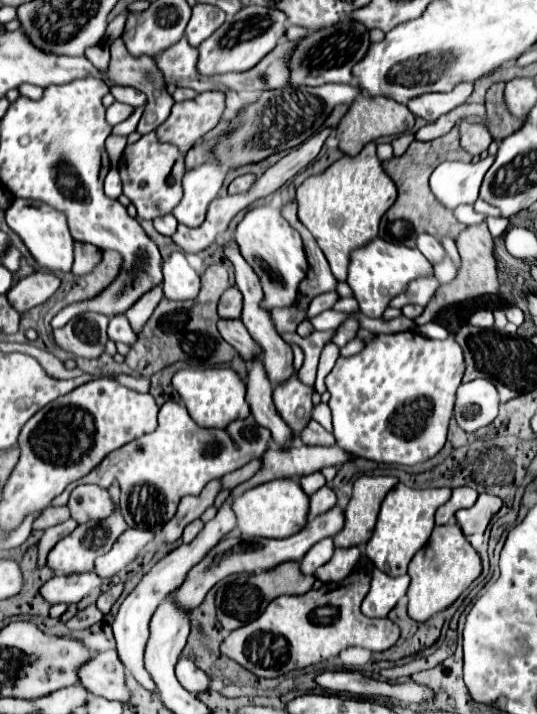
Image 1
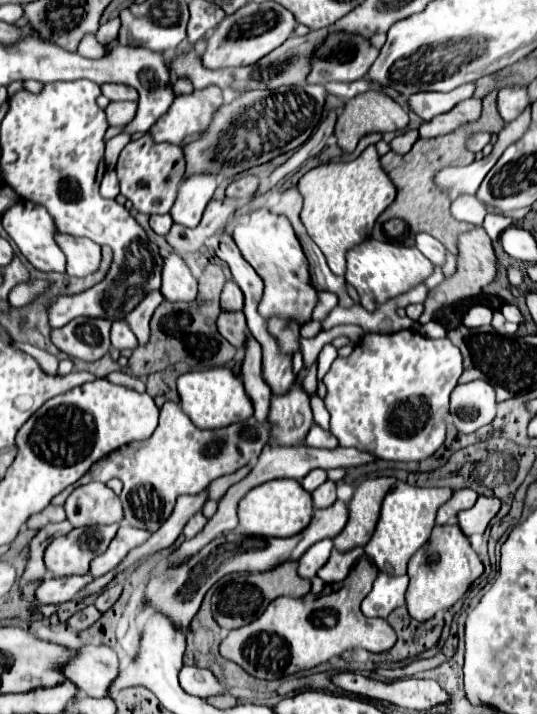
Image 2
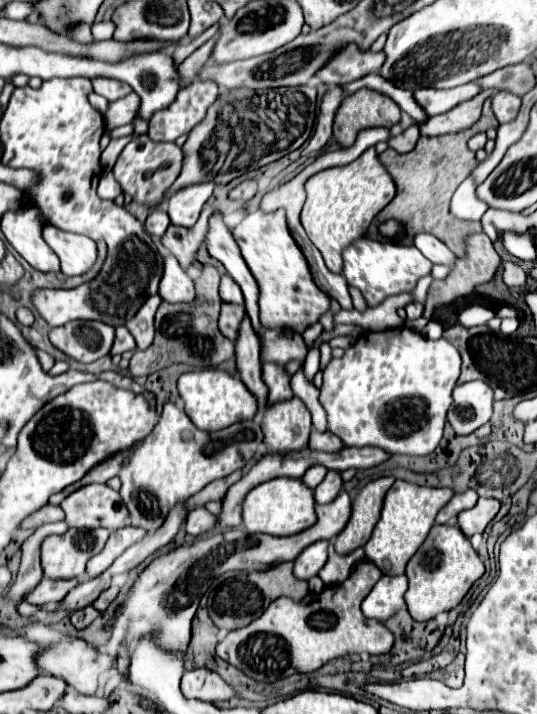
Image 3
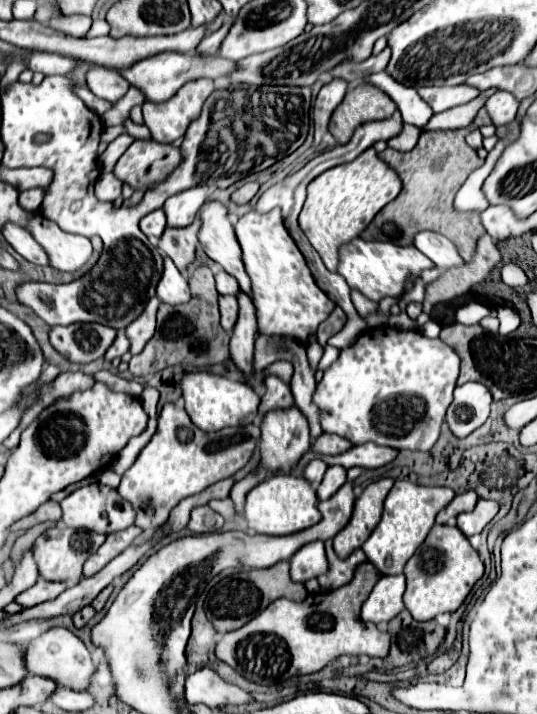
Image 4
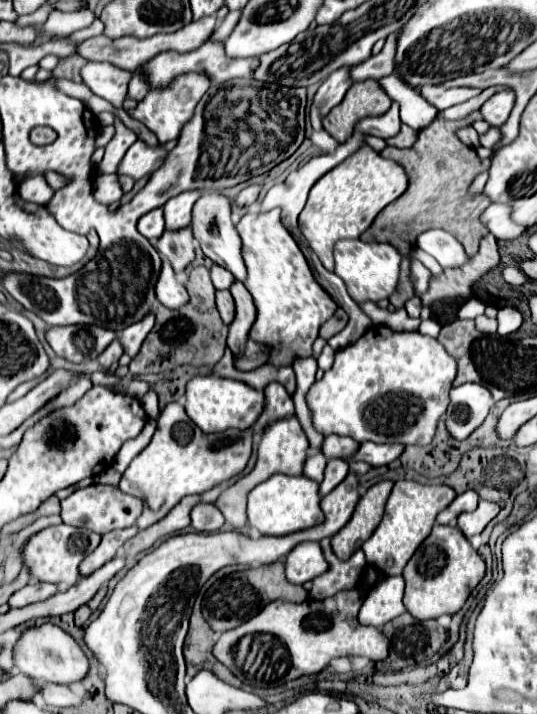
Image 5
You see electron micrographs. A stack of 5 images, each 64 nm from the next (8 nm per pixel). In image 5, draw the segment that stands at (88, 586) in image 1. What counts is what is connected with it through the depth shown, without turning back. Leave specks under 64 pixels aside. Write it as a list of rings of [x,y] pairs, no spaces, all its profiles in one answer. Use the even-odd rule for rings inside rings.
[[[32,582],[28,586],[24,586],[22,590],[14,592],[8,600],[10,608],[24,608],[28,604],[34,604],[34,602],[42,602],[50,596],[54,596],[58,592],[58,586],[56,584],[46,584],[46,582]]]

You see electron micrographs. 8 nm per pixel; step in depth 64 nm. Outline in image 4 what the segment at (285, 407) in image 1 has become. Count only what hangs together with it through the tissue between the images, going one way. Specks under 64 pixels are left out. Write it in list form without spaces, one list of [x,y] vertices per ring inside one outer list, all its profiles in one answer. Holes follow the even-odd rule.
[[[298,406],[272,410],[262,418],[262,460],[268,470],[292,470],[292,466],[310,450],[310,428]]]

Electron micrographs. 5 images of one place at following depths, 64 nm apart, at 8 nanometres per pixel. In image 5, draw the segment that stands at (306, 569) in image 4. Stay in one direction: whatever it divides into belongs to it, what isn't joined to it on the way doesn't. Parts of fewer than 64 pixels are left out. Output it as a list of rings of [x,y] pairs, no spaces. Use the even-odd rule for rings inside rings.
[[[302,542],[286,556],[286,578],[292,584],[314,580],[328,569],[318,542]]]

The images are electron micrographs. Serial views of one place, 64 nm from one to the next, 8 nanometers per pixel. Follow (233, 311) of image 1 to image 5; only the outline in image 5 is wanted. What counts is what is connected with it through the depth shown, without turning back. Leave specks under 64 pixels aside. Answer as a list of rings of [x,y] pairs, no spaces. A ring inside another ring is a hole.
[[[212,266],[210,276],[212,276],[212,282],[214,282],[216,290],[230,290],[232,282],[236,280],[236,278],[232,276],[232,272],[228,272],[228,270],[220,268],[220,266]]]

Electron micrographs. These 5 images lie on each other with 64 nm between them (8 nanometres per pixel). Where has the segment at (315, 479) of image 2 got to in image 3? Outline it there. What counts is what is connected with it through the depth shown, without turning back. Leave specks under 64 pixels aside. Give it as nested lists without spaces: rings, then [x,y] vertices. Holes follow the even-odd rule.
[[[318,464],[318,466],[312,466],[312,468],[302,476],[302,482],[304,482],[310,490],[314,490],[314,488],[326,478],[326,474],[328,474],[328,470]]]

